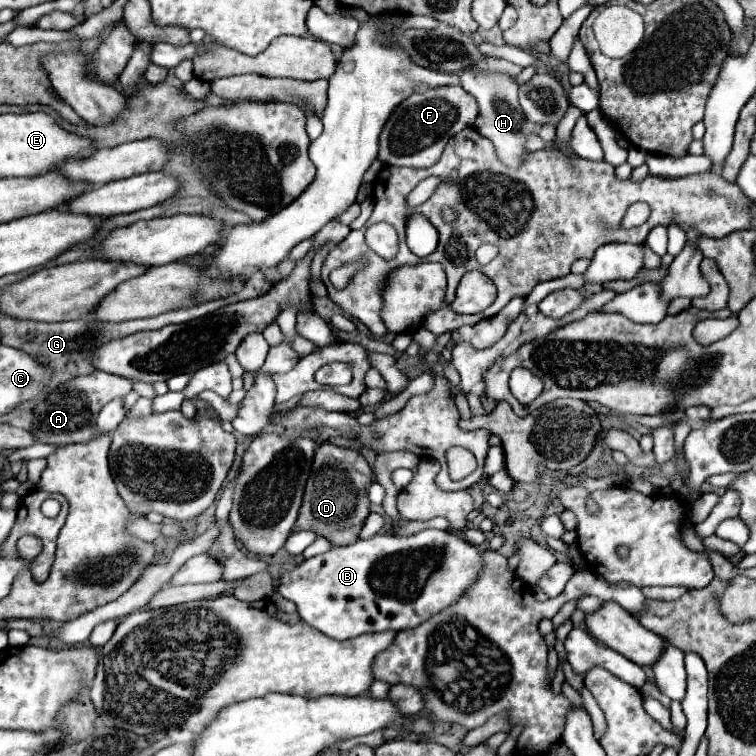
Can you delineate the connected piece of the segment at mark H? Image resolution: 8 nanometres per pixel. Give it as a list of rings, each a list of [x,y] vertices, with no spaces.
[[[465,69],[459,75],[463,81],[463,89],[467,89],[479,103],[479,117],[475,119],[475,129],[493,143],[495,153],[503,165],[519,167],[525,161],[525,155],[529,153],[525,145],[527,145],[529,135],[535,133],[537,125],[527,119],[523,109],[519,109],[517,85],[513,77],[497,75],[497,73],[481,73],[473,77],[471,69]]]

